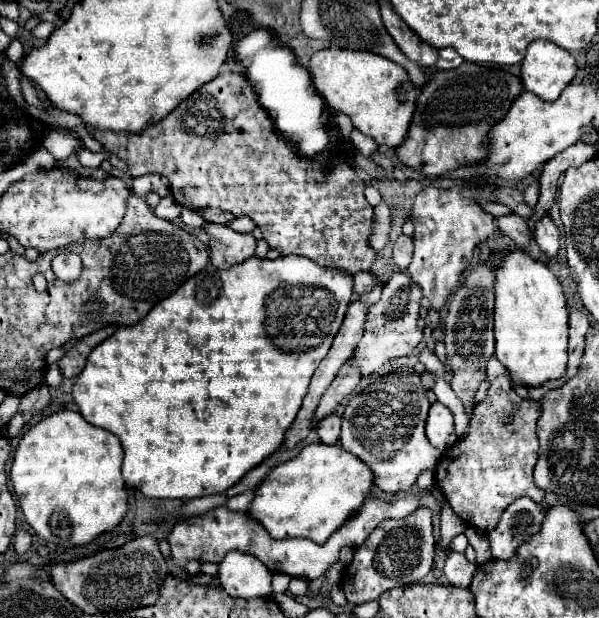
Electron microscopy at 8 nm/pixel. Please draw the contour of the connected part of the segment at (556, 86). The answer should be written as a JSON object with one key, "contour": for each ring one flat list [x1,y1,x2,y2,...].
{"contour":[[532,41,522,61,522,83,540,99,556,101,576,71,578,65,570,51,550,41]]}

